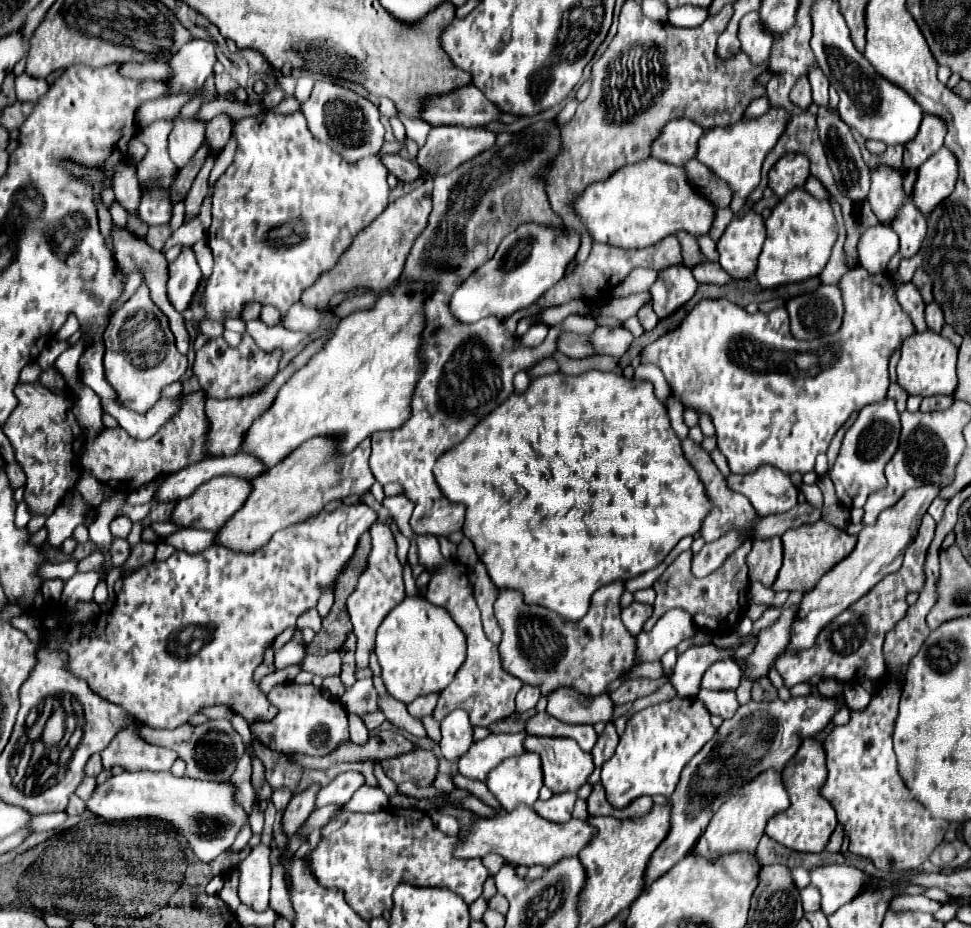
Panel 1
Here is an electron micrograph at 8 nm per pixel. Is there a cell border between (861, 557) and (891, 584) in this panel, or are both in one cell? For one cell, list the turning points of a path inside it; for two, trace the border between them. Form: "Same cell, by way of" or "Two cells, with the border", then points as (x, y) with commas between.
Two cells, with the border (860, 599), (878, 585), (886, 575), (898, 571), (903, 563), (906, 549), (910, 546), (910, 543), (914, 542), (916, 535), (918, 535)

